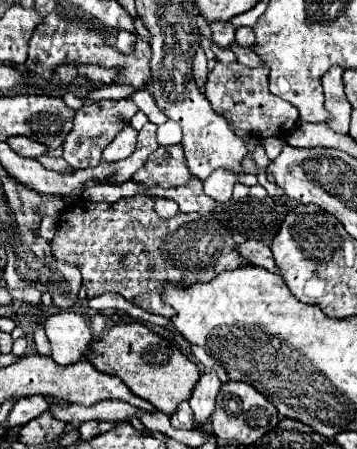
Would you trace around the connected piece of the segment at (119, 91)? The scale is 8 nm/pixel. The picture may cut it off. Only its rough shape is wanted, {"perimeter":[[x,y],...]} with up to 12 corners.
{"perimeter":[[107,85],[89,93],[89,101],[125,99],[137,89],[131,85]]}

